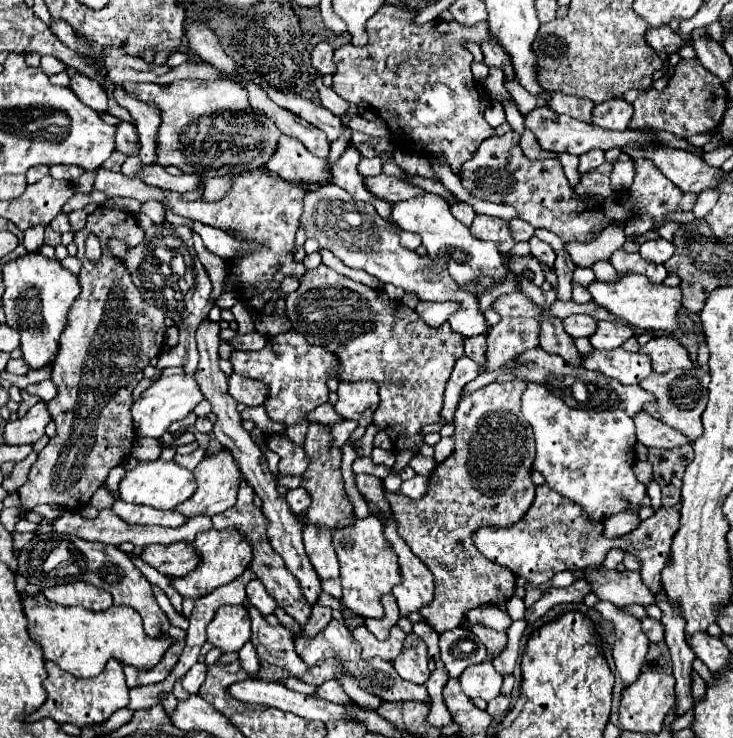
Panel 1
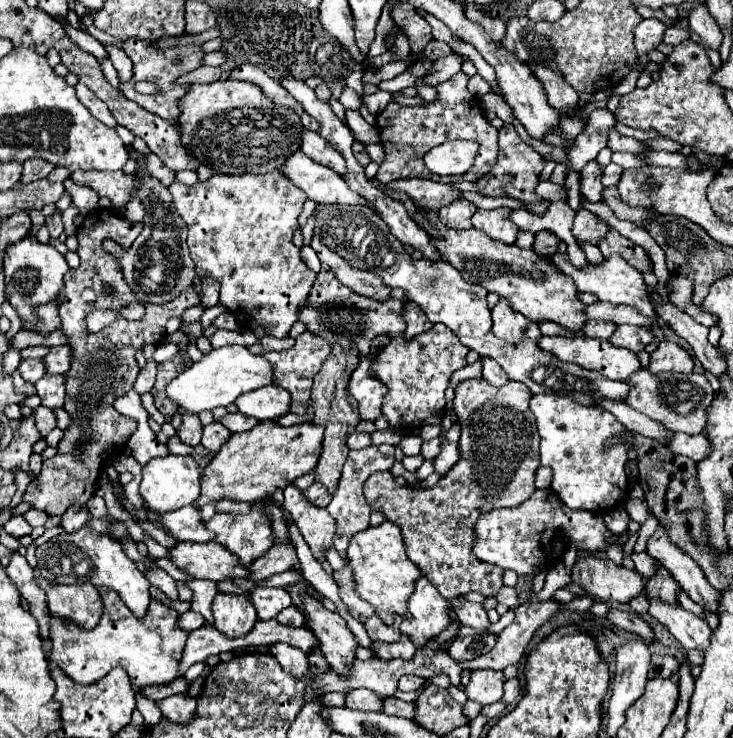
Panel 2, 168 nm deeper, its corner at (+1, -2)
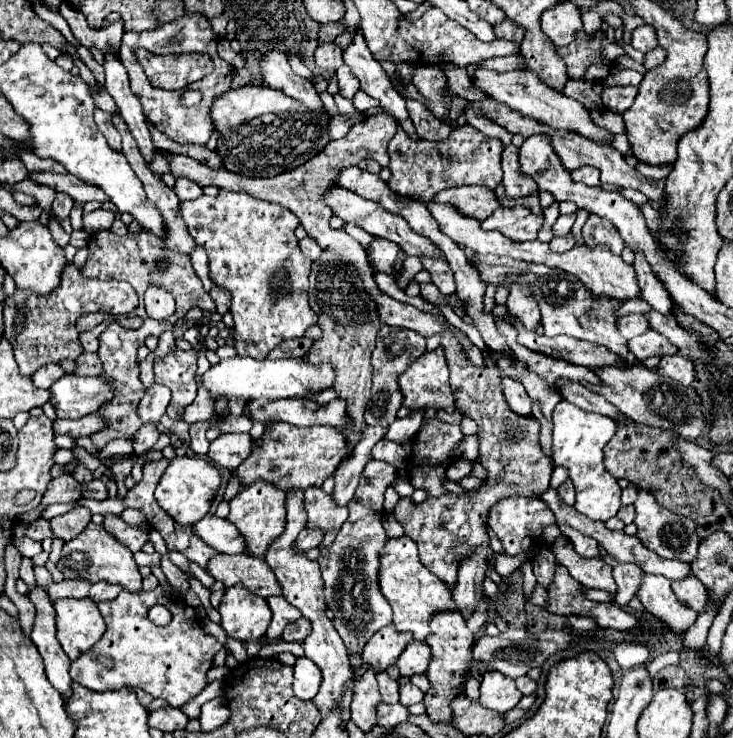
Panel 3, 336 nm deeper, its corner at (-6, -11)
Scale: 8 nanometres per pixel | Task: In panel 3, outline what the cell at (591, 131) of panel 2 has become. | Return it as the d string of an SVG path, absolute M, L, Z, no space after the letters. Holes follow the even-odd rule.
M590 165L574 169L574 171L572 171L572 179L574 179L576 183L584 183L584 185L588 185L588 187L598 187L598 185L600 185L598 169L596 169L596 167L590 167Z

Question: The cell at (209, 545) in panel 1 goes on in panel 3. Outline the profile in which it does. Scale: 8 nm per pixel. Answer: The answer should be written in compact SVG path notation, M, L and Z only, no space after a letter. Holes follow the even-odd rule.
M262 479L250 483L246 489L242 489L232 501L230 501L230 515L228 521L234 523L240 533L244 535L248 543L248 553L254 557L264 557L268 551L268 545L282 535L286 527L286 509L284 509L284 491L278 489L272 483L266 483Z

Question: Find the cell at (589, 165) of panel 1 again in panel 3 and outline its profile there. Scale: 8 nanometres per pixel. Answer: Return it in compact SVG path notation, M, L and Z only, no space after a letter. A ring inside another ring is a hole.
M590 215L584 229L582 229L582 237L584 237L584 243L586 245L598 245L598 243L606 243L610 247L610 251L614 251L614 255L620 255L622 253L622 247L624 247L624 241L622 237L618 235L616 227L598 217L598 215Z

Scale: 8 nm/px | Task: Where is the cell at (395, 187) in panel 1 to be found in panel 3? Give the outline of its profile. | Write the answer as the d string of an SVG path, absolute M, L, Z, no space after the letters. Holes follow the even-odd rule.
M466 185L466 187L454 187L450 191L440 191L434 197L434 201L450 203L464 215L472 215L478 221L484 221L486 217L490 217L494 209L500 207L496 193L482 185Z

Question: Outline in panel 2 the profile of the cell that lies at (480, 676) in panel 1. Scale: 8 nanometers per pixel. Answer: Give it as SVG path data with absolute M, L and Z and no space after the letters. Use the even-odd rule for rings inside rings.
M471 670L471 680L465 686L465 694L469 700L479 704L493 704L503 696L505 676L495 670Z

